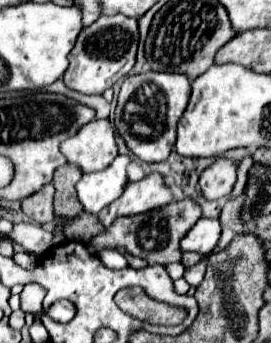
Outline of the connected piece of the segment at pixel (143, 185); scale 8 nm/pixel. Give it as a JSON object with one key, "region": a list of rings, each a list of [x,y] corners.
{"region":[[[151,173],[137,183],[129,183],[119,199],[107,205],[97,217],[109,227],[117,217],[129,217],[147,213],[151,209],[159,209],[171,203],[171,191],[163,185],[163,177],[159,173]]]}

